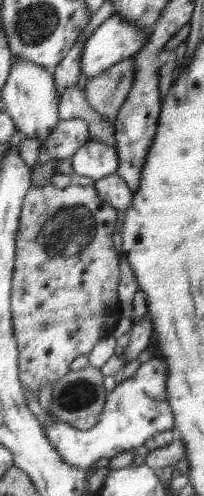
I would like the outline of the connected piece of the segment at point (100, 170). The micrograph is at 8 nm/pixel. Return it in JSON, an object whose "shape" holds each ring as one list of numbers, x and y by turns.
{"shape":[[89,140,71,157,74,175,67,174,71,180,79,177,91,177,97,180,116,173,119,158,114,146]]}

